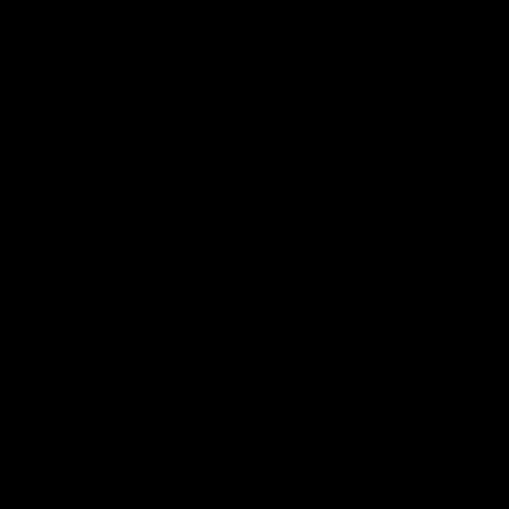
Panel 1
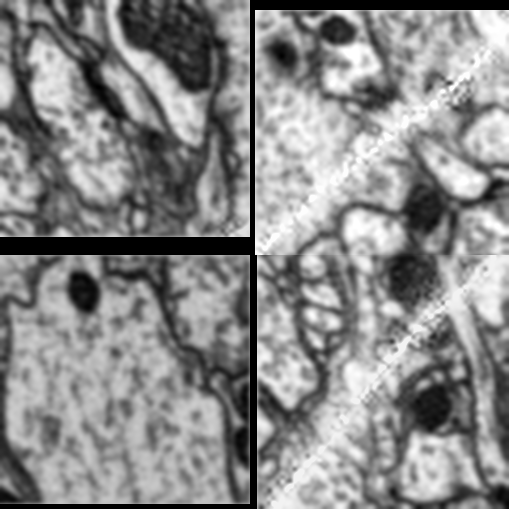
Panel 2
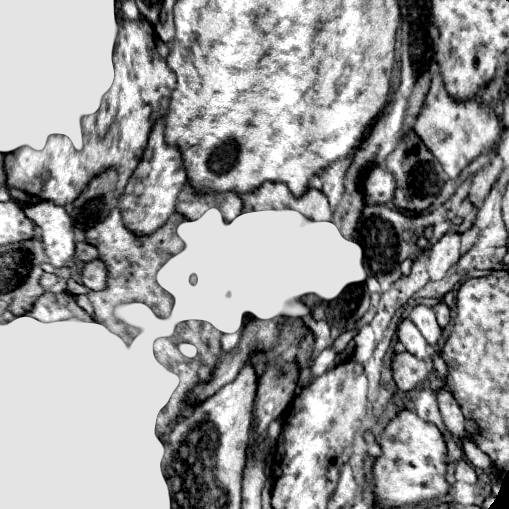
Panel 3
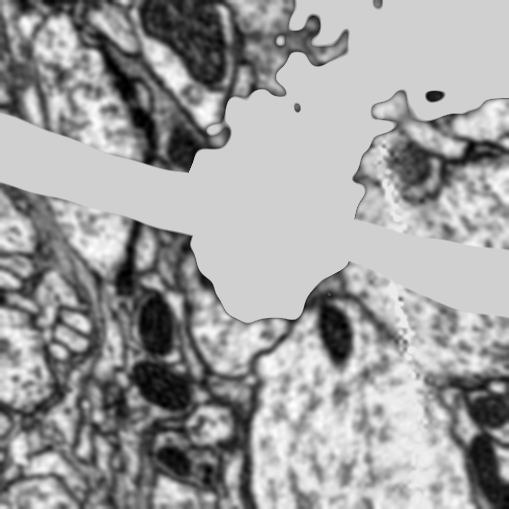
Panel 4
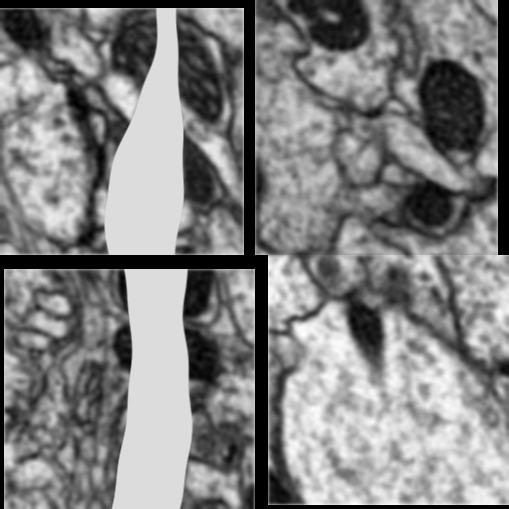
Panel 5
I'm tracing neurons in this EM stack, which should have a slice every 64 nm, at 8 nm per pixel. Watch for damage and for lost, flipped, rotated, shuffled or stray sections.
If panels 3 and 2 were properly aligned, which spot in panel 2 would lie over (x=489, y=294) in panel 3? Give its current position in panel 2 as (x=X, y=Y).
(x=285, y=387)

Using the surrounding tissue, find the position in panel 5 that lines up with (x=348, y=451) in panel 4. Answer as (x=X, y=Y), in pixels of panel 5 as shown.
(x=397, y=426)

